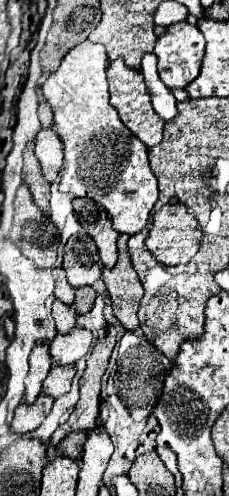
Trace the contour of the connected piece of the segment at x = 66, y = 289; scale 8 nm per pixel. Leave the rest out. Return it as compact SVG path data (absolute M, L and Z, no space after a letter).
M56 267L54 271L54 277L56 277L56 299L60 299L62 303L72 303L74 301L74 289L72 285L66 281L66 275L64 275L64 269L62 267Z

